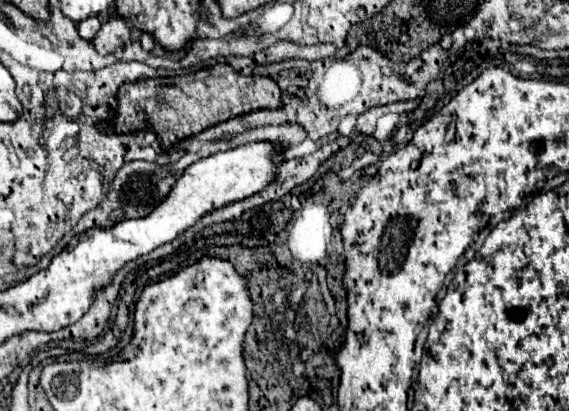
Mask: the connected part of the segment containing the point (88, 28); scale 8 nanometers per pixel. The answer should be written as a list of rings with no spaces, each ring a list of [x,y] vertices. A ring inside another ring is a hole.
[[[90,16],[90,18],[86,18],[86,20],[82,20],[82,22],[78,24],[78,32],[80,32],[80,36],[82,36],[84,40],[92,40],[98,30],[100,30],[100,22],[98,22],[96,16]]]

